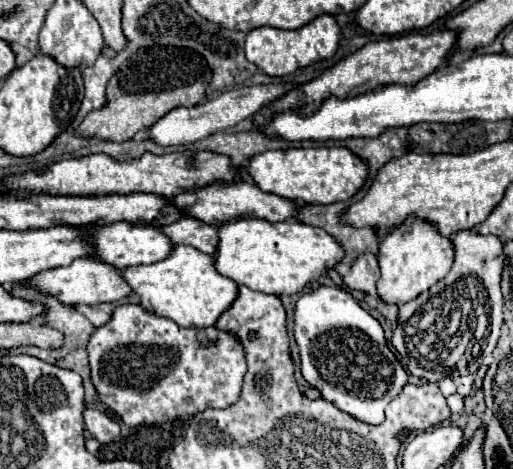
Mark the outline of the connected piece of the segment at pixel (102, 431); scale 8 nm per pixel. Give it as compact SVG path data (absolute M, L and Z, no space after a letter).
M96 408L84 410L84 424L86 424L86 430L101 444L112 442L120 434L118 424Z

